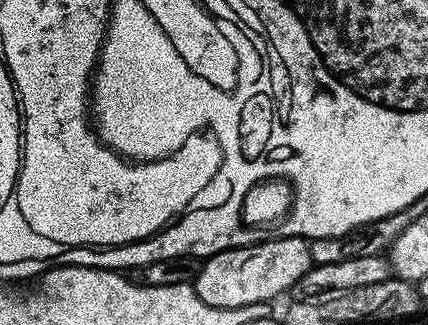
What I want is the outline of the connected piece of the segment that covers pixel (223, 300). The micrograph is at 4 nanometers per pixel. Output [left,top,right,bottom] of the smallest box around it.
[194,235,312,308]

